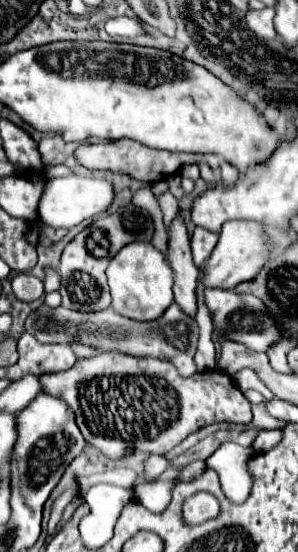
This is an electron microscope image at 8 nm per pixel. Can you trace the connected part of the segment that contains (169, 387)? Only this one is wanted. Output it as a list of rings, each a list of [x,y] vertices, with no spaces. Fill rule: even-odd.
[[[97,353],[87,359],[79,357],[77,363],[63,373],[41,375],[39,381],[43,393],[69,403],[69,407],[75,411],[77,427],[81,429],[87,445],[99,449],[111,461],[117,461],[133,451],[165,455],[193,431],[217,421],[231,421],[231,423],[251,421],[251,405],[227,373],[207,371],[207,373],[195,373],[193,377],[185,379],[177,373],[177,369],[169,361],[153,359],[153,357]],[[81,397],[87,397],[87,411],[81,405]]]

